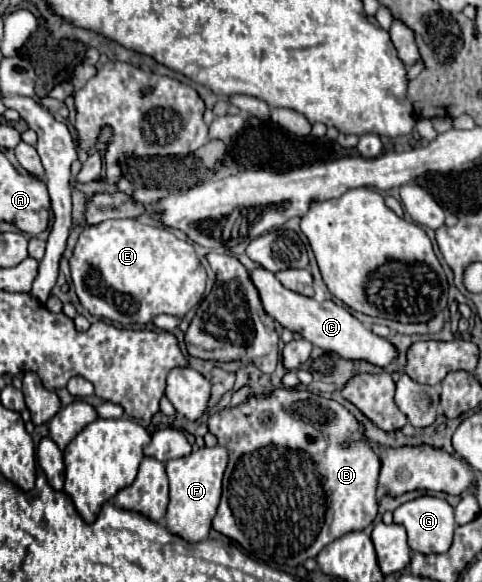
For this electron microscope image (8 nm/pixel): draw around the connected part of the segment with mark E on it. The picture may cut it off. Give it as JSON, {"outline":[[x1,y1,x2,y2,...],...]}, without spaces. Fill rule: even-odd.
{"outline":[[108,219,96,227,84,227,70,257,70,279,80,305,94,317,110,319,122,327,148,325,162,313,184,317,204,297,206,271,200,265,190,243,174,237,170,231,146,225,138,219]]}

